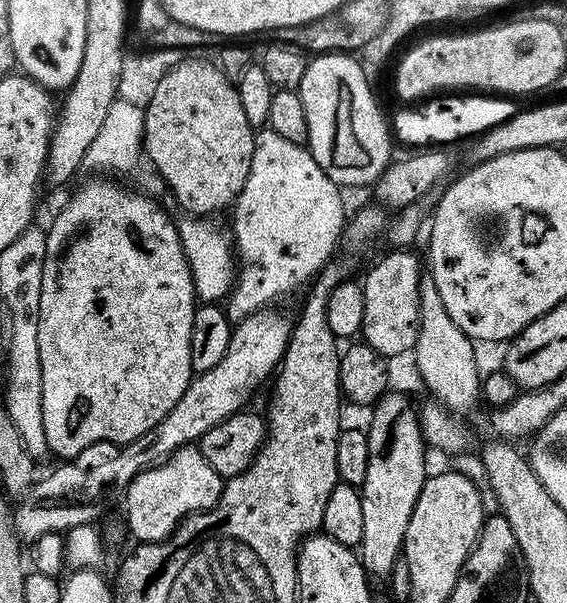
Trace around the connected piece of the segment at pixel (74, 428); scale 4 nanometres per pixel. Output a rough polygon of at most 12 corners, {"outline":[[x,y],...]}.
{"outline":[[147,196],[46,229],[52,453],[154,433],[191,385],[195,283]]}

